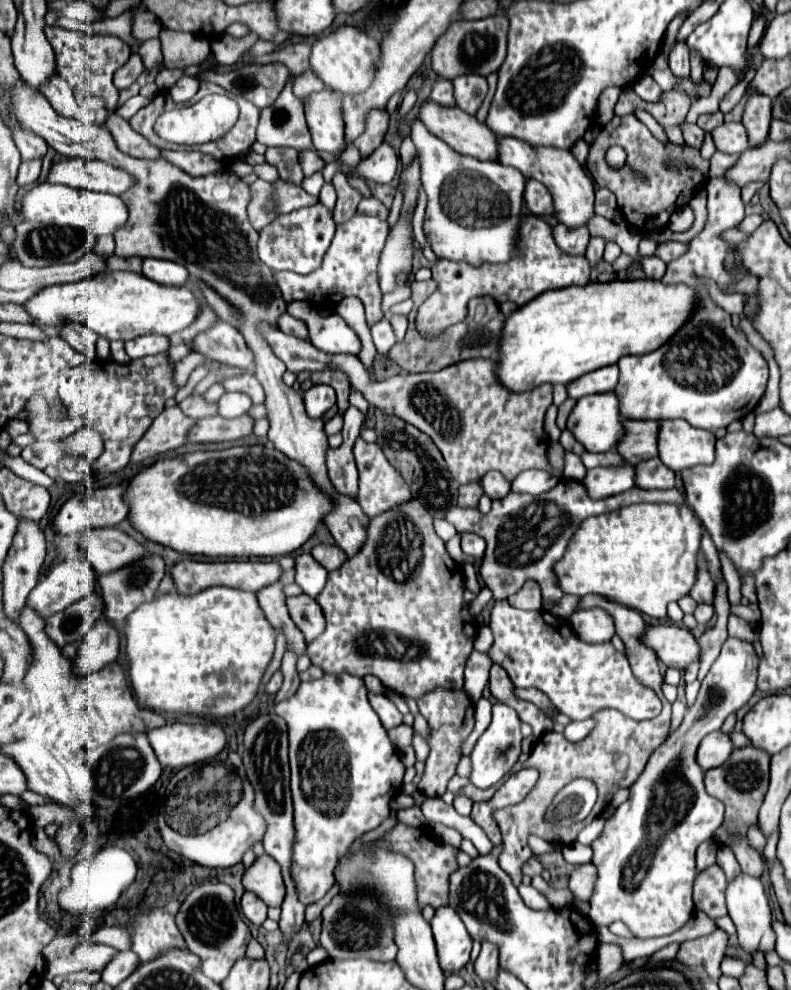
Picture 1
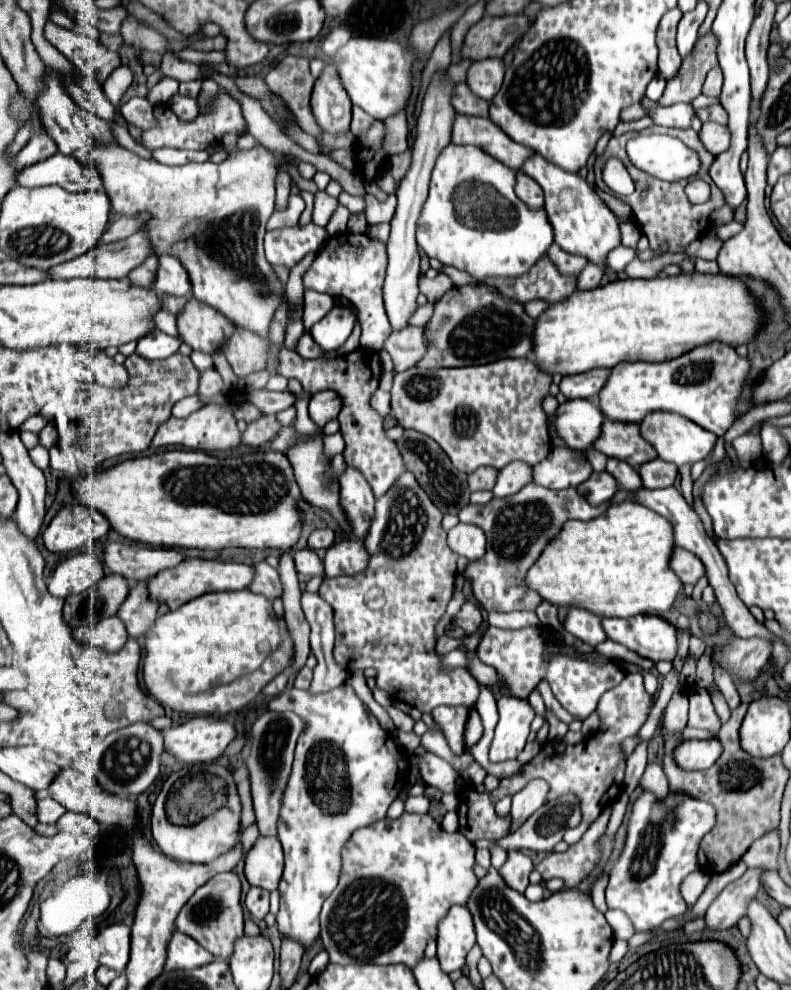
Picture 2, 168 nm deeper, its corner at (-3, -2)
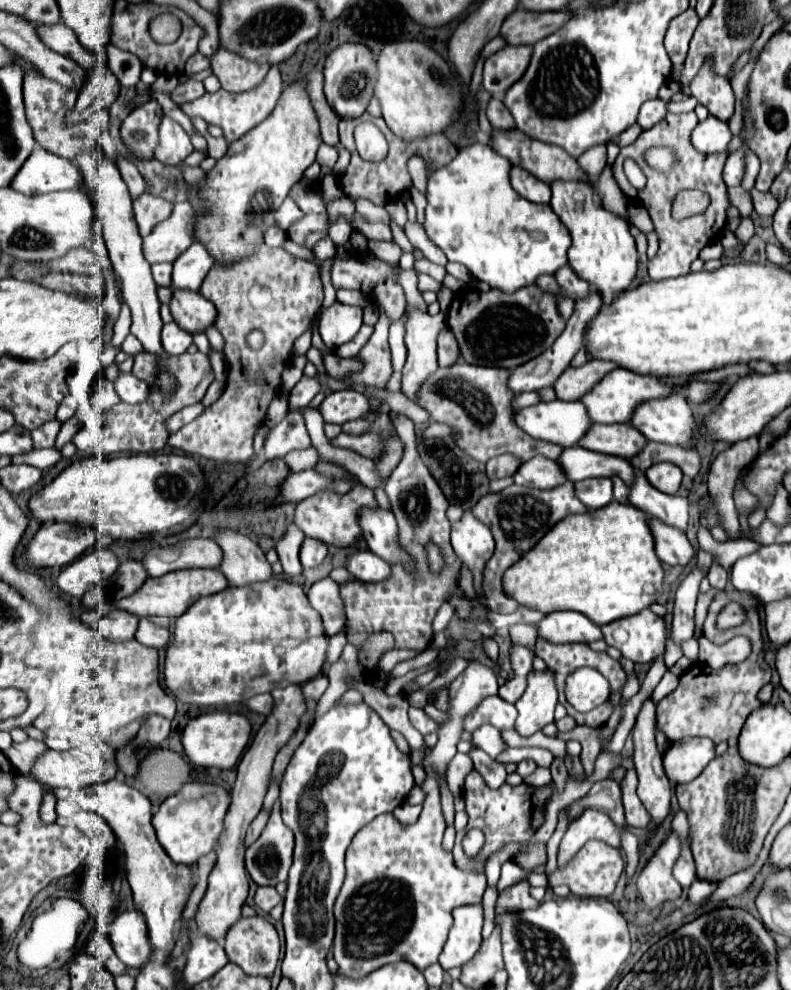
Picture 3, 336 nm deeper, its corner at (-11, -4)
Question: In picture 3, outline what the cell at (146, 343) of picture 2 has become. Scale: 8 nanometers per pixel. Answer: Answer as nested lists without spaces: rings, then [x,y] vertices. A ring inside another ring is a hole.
[[[174,321],[166,323],[162,327],[162,345],[168,355],[182,355],[192,343],[192,335],[188,335],[184,329],[180,329]]]

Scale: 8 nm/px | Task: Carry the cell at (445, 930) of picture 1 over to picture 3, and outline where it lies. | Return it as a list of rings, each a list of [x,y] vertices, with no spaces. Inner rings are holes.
[[[462,905],[452,911],[452,929],[448,933],[448,941],[444,951],[440,953],[442,969],[462,967],[468,963],[482,943],[482,921],[484,911],[482,905]]]

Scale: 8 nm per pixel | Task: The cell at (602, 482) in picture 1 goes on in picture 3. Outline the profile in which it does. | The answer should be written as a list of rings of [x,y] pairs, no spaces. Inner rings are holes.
[[[584,479],[574,483],[576,497],[588,509],[600,509],[612,501],[612,481],[610,479]]]

